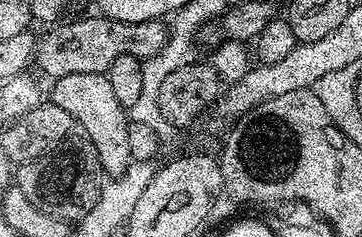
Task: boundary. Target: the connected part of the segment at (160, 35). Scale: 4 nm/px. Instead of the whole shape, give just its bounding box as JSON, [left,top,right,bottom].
[36,16,168,80]

